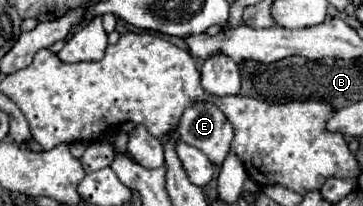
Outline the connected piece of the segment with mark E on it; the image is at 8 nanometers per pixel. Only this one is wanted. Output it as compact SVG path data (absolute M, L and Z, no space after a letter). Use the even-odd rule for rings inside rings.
M205 101L195 103L183 113L177 135L181 141L201 149L213 165L221 165L229 155L233 127L213 103Z

